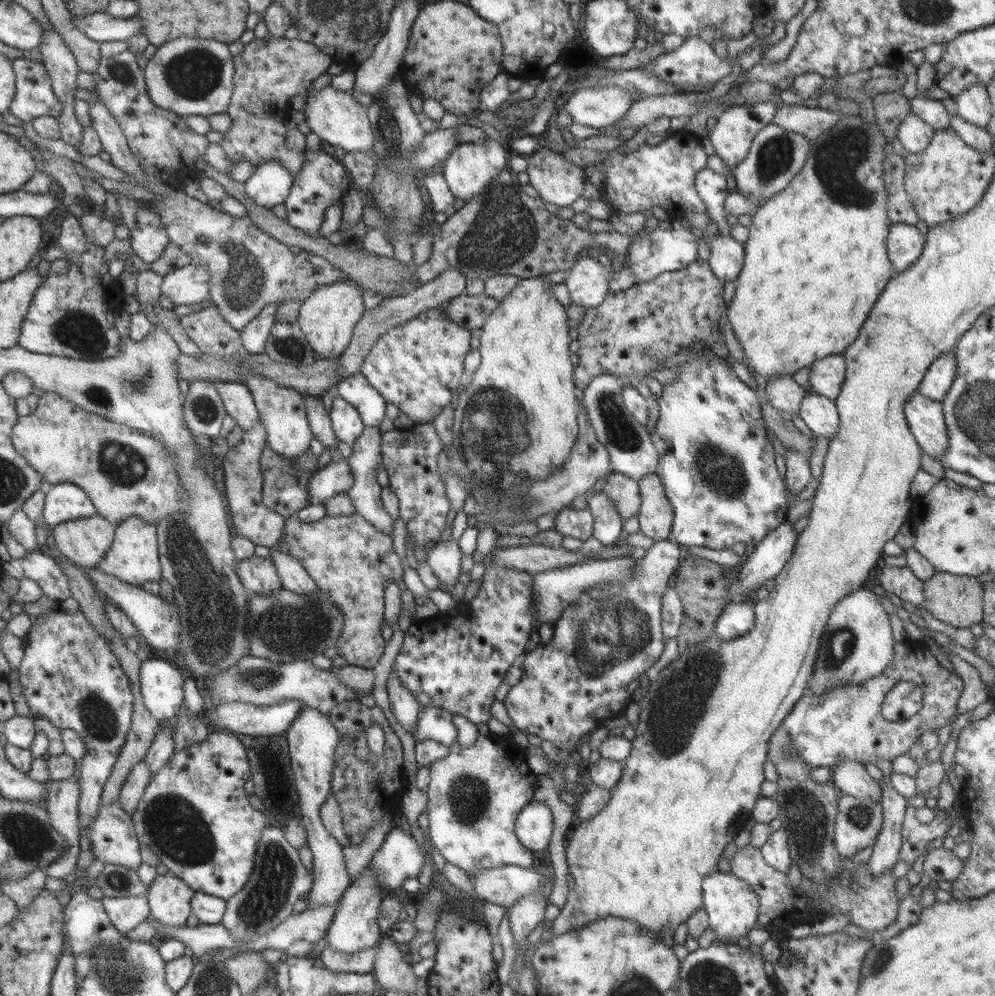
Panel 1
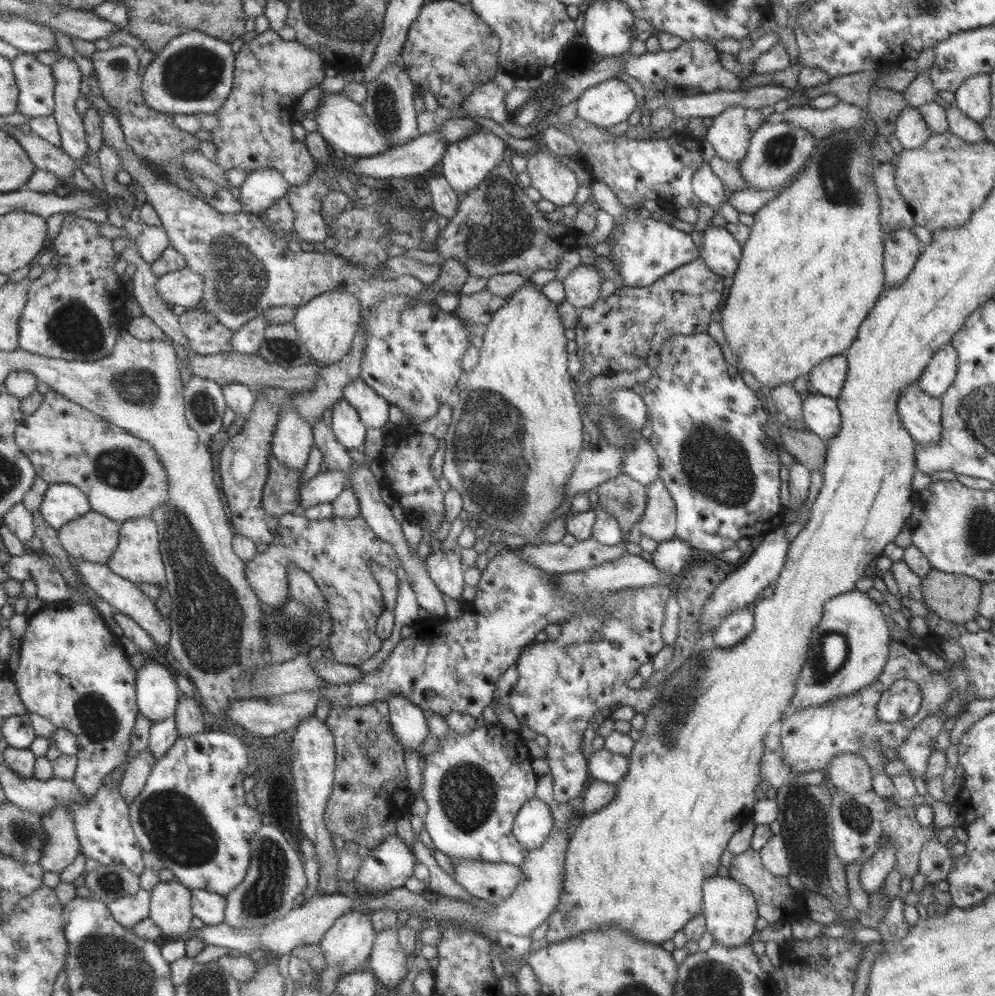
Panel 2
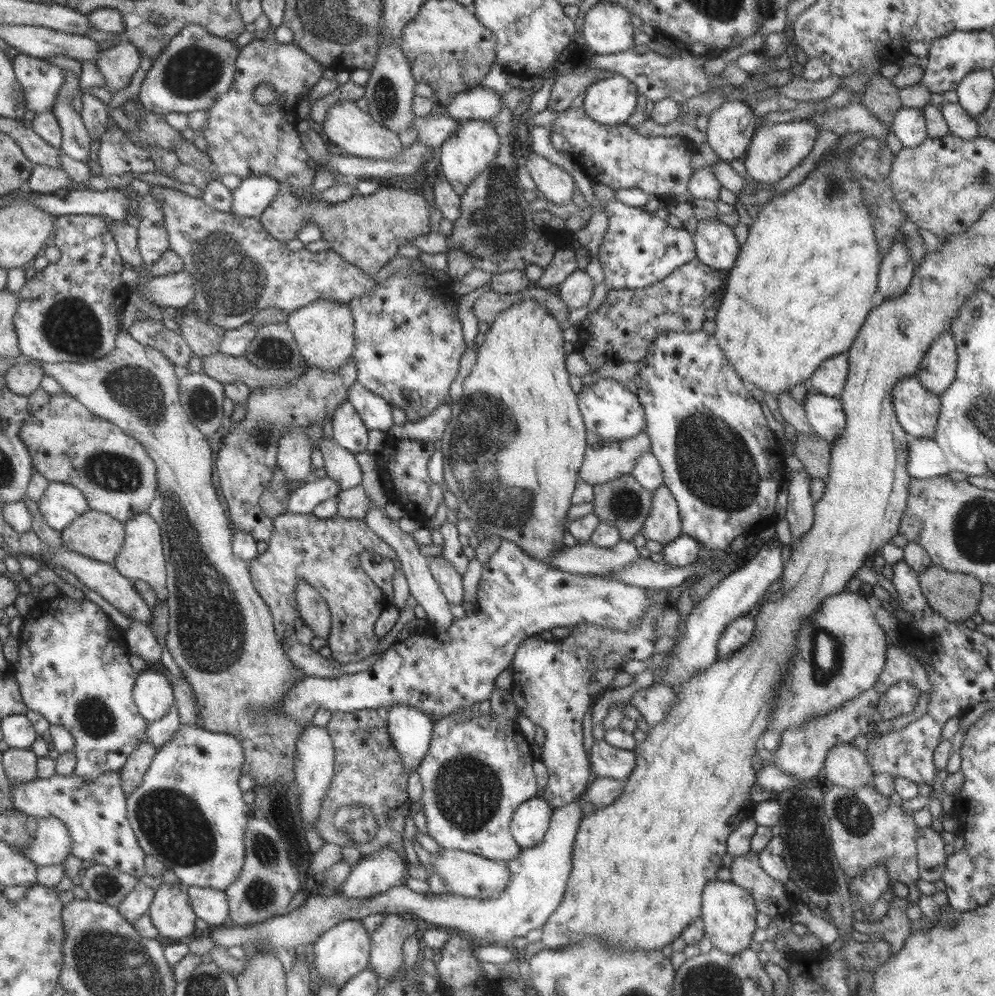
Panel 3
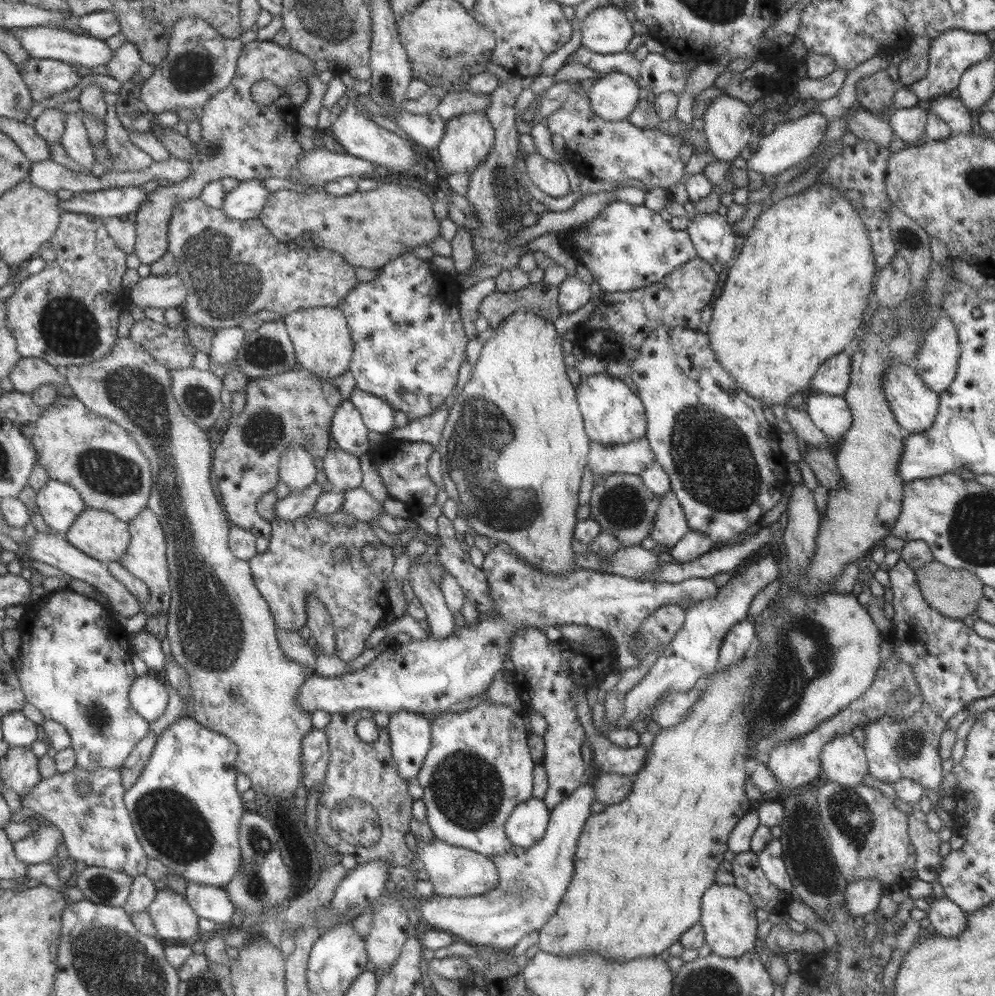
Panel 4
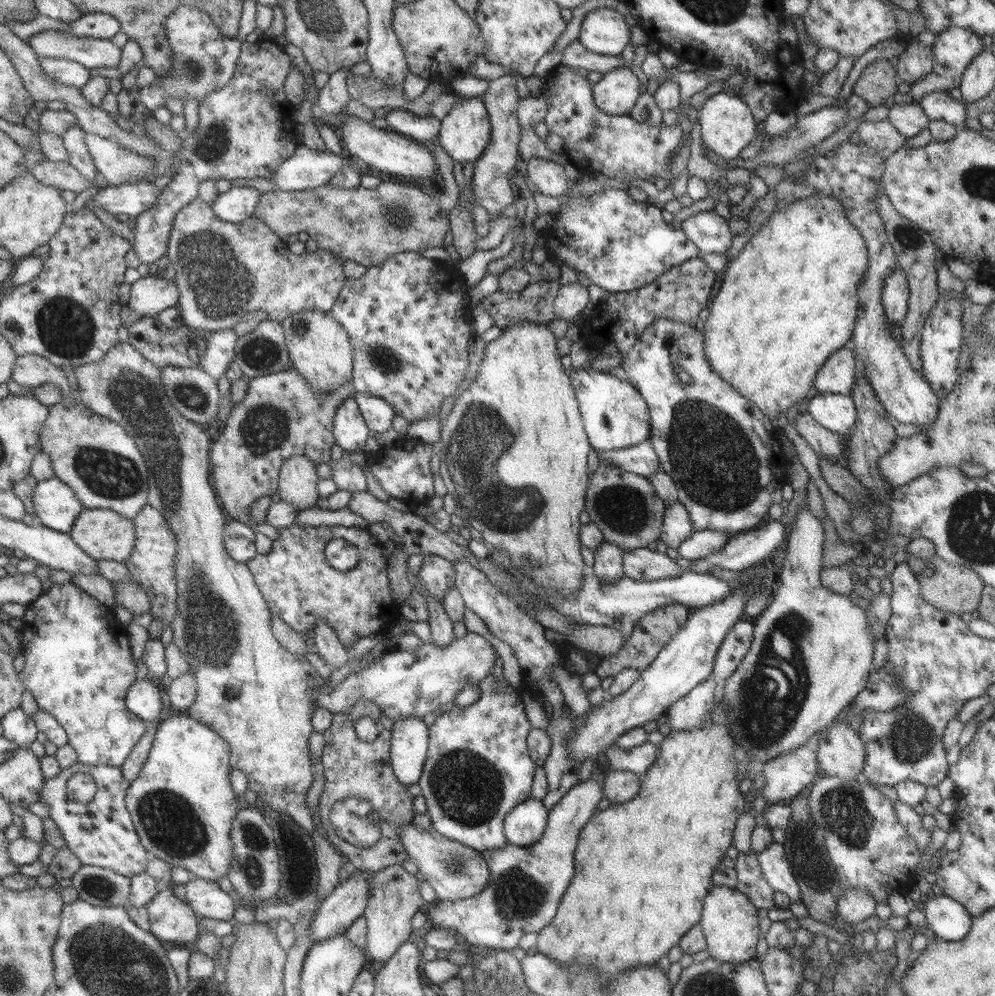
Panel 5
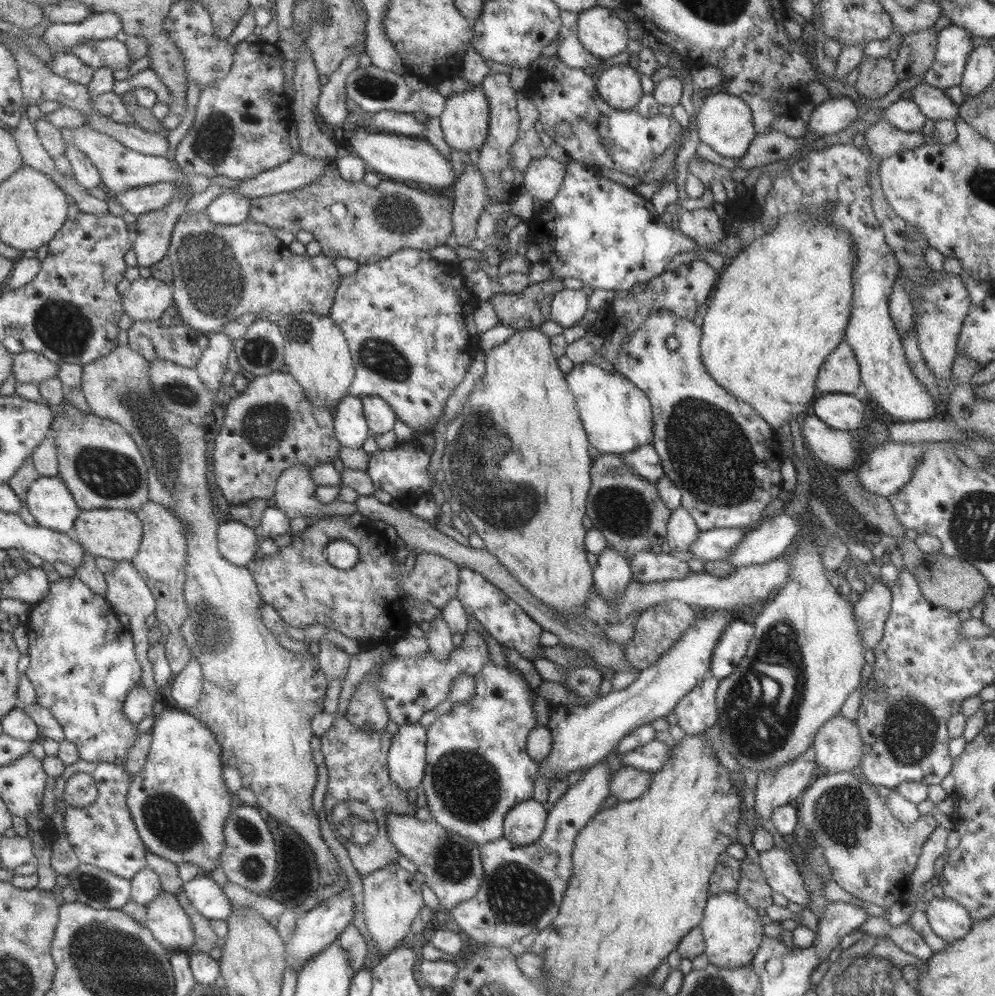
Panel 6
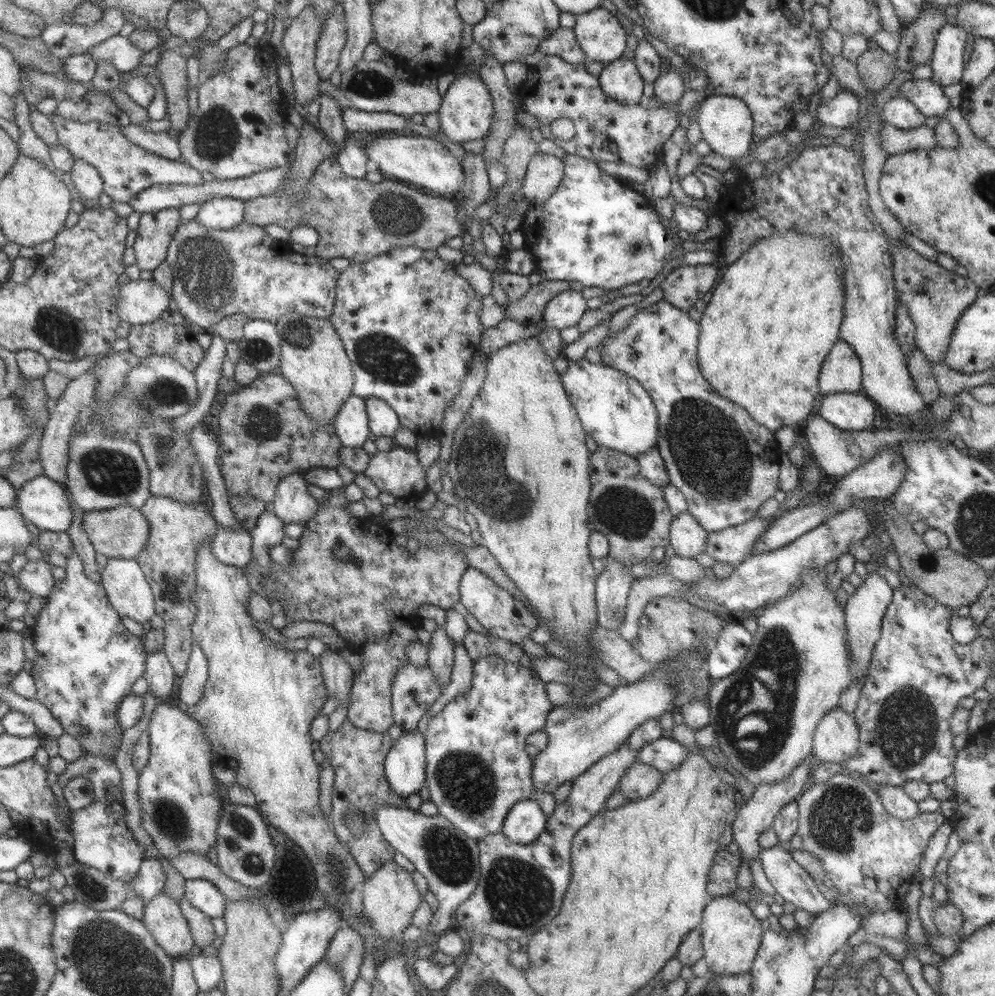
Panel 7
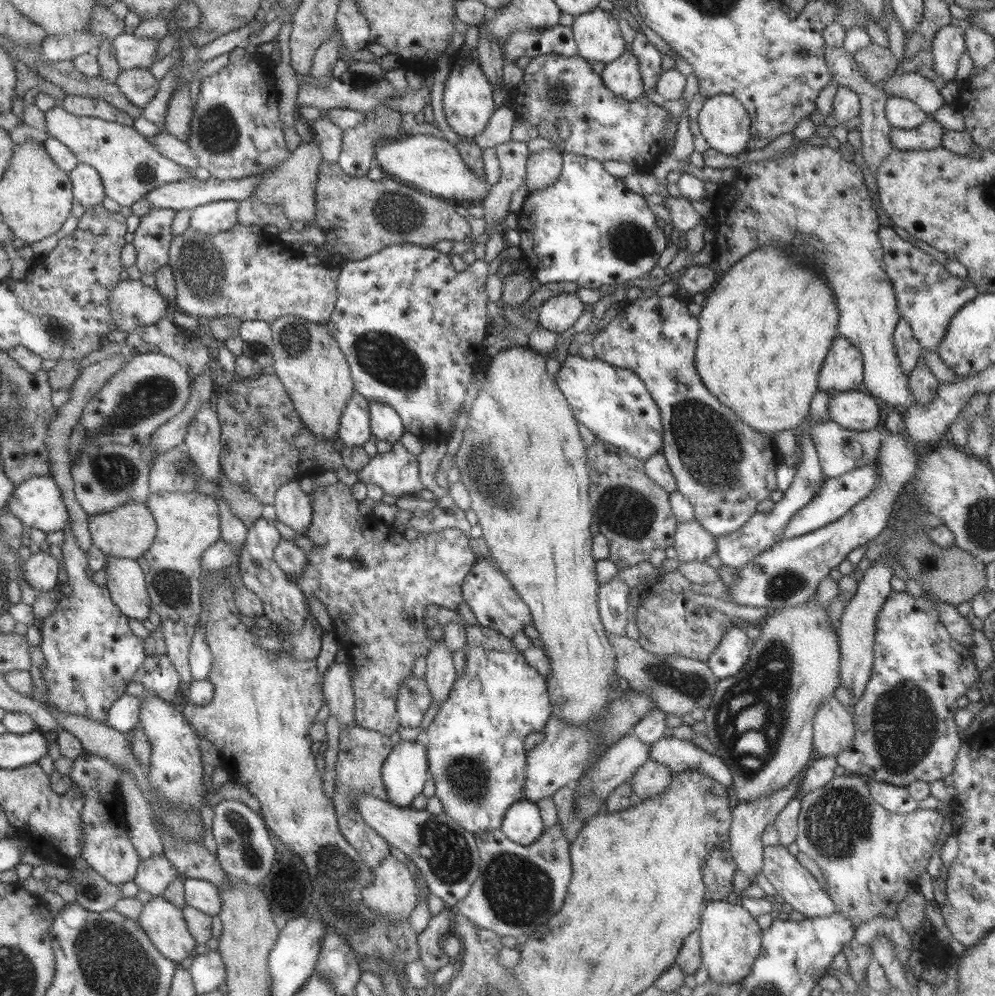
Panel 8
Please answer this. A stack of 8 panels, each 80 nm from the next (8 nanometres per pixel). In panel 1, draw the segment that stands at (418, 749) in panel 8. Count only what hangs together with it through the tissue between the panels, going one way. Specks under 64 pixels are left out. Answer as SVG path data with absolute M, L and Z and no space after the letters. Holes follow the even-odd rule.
M390 673L386 680L386 693L390 702L391 712L397 722L412 736L421 705L411 691L403 686L395 673Z

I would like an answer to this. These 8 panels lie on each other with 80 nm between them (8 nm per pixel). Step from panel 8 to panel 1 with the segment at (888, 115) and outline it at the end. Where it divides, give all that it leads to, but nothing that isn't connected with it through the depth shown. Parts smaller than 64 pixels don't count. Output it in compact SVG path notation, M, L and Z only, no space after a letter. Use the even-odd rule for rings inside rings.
M909 112L899 123L896 138L902 144L906 153L919 154L929 146L933 133L934 128L932 126Z

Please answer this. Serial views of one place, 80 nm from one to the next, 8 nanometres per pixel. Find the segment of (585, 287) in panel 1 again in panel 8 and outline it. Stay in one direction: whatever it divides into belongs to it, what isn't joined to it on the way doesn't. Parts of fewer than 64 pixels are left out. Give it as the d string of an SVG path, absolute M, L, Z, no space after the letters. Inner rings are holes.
M563 292L550 297L536 310L538 326L559 334L563 330L573 327L582 314L583 305L574 292Z

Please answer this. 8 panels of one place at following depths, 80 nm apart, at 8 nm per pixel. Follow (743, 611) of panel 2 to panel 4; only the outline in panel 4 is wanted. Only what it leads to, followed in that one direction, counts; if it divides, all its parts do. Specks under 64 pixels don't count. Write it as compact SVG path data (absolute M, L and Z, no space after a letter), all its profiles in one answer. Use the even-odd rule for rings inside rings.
M739 621L723 637L718 652L719 670L755 652L757 645L756 621Z

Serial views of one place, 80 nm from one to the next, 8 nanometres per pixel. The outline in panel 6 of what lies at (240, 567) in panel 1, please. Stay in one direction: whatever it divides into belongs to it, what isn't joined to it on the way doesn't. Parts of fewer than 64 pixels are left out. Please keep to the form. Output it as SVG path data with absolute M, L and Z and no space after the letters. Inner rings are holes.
M319 517L315 523L307 525L303 530L287 534L292 537L291 544L277 547L277 554L259 555L253 558L246 568L254 578L262 602L272 606L284 623L293 628L302 629L311 624L322 624L327 628L338 630L347 638L354 638L363 648L389 645L391 650L391 646L407 634L405 630L408 620L402 609L405 598L417 597L441 609L451 597L456 596L458 591L458 574L462 568L455 563L432 552L419 552L413 569L408 573L403 565L399 565L394 559L395 545L387 541L387 554L385 554L386 541L377 542L375 532L367 532L359 525L355 527L348 525L341 517ZM337 539L346 540L358 548L357 563L348 570L337 570L327 563L325 545Z

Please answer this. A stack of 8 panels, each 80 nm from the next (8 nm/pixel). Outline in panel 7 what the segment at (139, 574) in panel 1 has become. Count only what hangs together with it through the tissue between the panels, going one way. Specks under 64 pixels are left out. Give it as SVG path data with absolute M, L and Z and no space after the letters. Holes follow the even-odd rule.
M166 496L150 497L138 508L148 524L147 542L134 556L139 569L149 583L154 611L164 622L162 650L174 673L180 677L186 669L192 645L190 624L195 616L195 605L190 594L195 588L195 549L201 539L213 538L217 522L210 515L208 501L200 504L181 504Z

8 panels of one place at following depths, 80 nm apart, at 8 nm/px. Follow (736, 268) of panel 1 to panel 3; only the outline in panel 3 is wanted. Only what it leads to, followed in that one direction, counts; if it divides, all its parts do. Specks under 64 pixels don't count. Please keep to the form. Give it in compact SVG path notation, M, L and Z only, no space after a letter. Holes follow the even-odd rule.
M716 217L709 219L701 219L697 221L695 235L692 237L696 252L696 259L705 264L709 268L715 270L730 270L737 258L740 245L735 241L733 229L719 222Z

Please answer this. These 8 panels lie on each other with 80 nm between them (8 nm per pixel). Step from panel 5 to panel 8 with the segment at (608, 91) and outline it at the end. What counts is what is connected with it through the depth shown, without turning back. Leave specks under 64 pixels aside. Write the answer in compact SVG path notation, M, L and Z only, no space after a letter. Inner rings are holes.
M624 52L606 63L600 72L605 89L629 102L641 96L643 86L637 61L633 53Z

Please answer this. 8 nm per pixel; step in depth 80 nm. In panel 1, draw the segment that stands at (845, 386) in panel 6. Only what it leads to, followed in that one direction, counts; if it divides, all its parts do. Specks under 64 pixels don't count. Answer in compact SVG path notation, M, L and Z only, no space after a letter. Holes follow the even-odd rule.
M841 354L830 355L811 364L807 384L817 394L834 400L839 395L844 376L845 360Z

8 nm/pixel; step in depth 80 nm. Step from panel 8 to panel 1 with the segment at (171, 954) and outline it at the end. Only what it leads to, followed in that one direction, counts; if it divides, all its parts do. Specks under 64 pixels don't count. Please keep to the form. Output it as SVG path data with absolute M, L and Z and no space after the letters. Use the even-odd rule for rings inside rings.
M173 873L158 874L146 892L150 916L167 926L185 925L193 894L194 890Z

